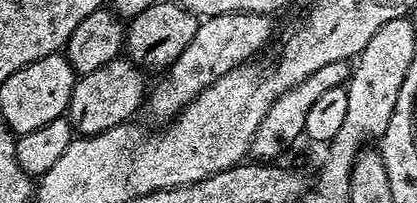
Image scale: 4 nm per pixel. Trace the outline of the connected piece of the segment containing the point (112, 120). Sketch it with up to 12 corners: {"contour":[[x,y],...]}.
{"contour":[[127,58],[82,75],[67,119],[93,136],[133,118],[147,96]]}

